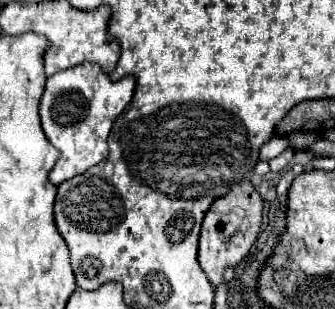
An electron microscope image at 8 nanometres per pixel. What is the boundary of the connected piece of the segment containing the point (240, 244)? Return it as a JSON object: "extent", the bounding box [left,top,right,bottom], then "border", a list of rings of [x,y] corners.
{"extent":[199,180,263,286],"border":[[[249,180],[233,184],[233,188],[223,198],[211,204],[201,226],[199,264],[213,286],[219,286],[223,282],[223,274],[227,268],[237,266],[249,254],[249,248],[253,246],[261,228],[261,214],[263,214],[263,200]]]}

